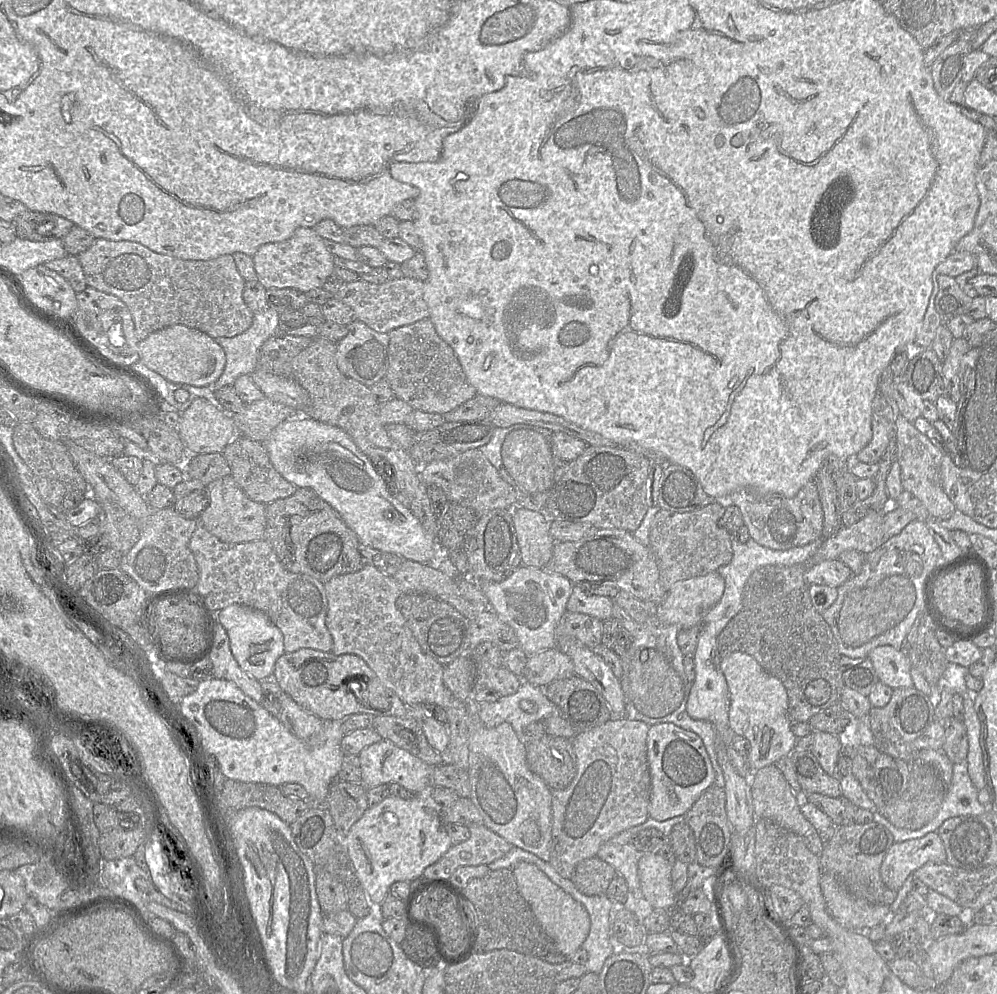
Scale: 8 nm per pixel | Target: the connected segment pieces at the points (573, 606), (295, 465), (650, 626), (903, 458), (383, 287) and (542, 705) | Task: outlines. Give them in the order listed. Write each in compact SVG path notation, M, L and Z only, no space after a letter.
M574 585L566 611L586 614L604 621L612 618L613 600L590 594L585 588Z
M294 414L281 422L263 444L274 468L297 488L312 489L331 505L361 544L419 563L430 563L439 556L437 537L428 535L410 508L388 491L369 457L358 449L352 438L340 427Z
M655 615L649 616L647 621L639 626L637 633L632 635L633 640L631 649L626 655L620 658L623 667L623 674L620 678L620 683L625 699L625 719L641 721L649 726L661 723L673 723L685 730L696 733L703 740L712 766L715 770L715 781L713 786L717 788L724 788L724 774L717 760L718 733L715 726L709 721L691 718L686 710L692 684L688 681L685 674L683 664L684 655L677 643L679 630L680 628L677 625L661 624Z
M897 415L896 426L896 461L901 469L901 484L904 490L911 492L926 507L933 519L949 519L956 510L956 507L943 490L940 479L941 452L929 440L902 415Z
M402 277L387 280L381 284L367 281L345 282L341 289L333 295L354 311L357 320L364 322L377 332L388 333L401 326L429 317L429 308L424 299L424 289L424 281Z
M522 680L516 693L501 696L495 702L480 703L478 715L487 728L509 723L521 739L523 729L527 725L543 721L550 716L561 716L561 712L558 706L548 699L544 687Z

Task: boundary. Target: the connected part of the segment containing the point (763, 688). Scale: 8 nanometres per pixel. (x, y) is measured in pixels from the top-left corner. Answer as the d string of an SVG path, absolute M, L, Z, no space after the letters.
M741 652L721 660L721 671L729 691L730 728L733 734L744 737L751 745L747 757L751 773L789 756L798 738L791 730L788 696L782 682L766 672L752 656Z

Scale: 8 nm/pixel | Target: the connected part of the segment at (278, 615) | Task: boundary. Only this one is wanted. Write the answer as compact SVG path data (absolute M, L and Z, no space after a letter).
M198 521L189 548L199 570L199 580L194 589L210 610L219 612L231 604L260 610L281 630L285 652L301 648L332 651L333 639L326 626L328 602L324 583L309 575L287 570L266 540L225 543Z

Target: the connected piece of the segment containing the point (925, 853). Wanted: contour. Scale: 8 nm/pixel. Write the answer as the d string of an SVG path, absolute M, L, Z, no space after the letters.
M938 832L894 842L883 859L880 875L890 889L898 891L909 875L928 862L946 862L946 851Z

